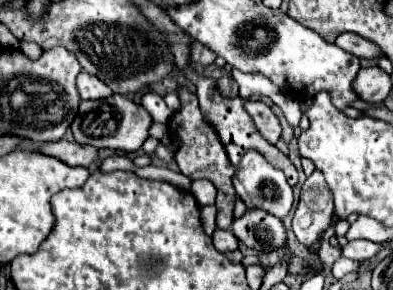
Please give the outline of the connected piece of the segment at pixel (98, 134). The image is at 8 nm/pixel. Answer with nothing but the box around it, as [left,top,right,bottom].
[71,94,151,152]

